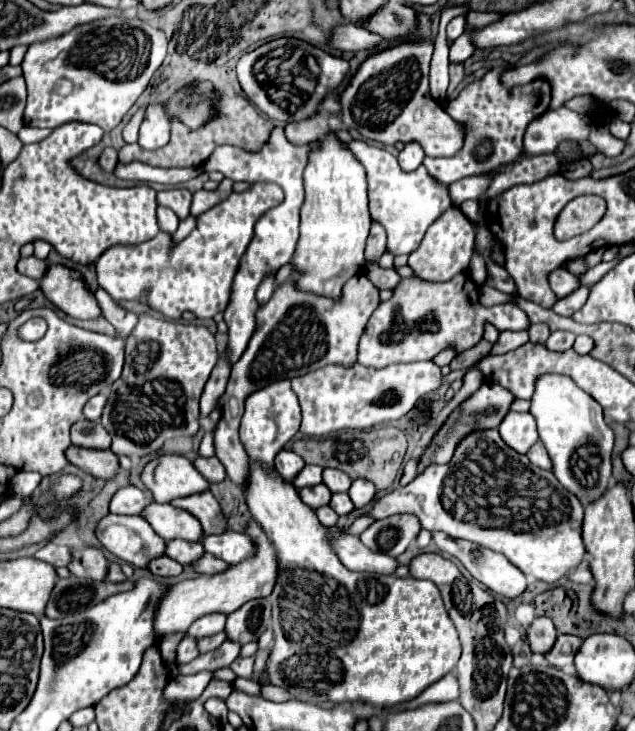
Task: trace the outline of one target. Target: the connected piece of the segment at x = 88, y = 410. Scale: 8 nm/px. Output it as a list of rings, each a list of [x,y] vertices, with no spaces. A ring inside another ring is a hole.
[[[105,394],[93,396],[93,398],[89,400],[89,404],[85,404],[85,408],[83,408],[83,416],[89,418],[89,420],[99,420],[99,418],[101,418],[101,412],[103,412],[103,408],[105,408],[105,400],[107,400]]]

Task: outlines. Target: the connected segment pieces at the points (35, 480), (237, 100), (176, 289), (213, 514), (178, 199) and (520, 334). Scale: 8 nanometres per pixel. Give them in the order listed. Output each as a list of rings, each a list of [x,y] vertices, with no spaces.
[[[19,470],[13,476],[13,480],[9,484],[9,490],[13,494],[17,494],[21,500],[27,500],[33,494],[33,490],[39,486],[39,482],[41,482],[41,474],[39,472],[21,472]]]
[[[215,90],[215,94],[219,96],[219,106],[205,126],[201,126],[199,130],[189,130],[179,118],[171,118],[171,122],[173,122],[171,124],[171,140],[165,148],[161,148],[157,152],[147,152],[147,150],[141,150],[137,144],[125,144],[119,150],[119,162],[141,160],[141,162],[147,162],[151,166],[161,166],[161,168],[191,168],[191,166],[197,168],[197,166],[203,166],[205,160],[211,156],[211,152],[221,144],[239,146],[249,152],[259,152],[267,144],[269,134],[275,128],[275,122],[269,120],[267,116],[259,114],[253,108],[253,104],[241,94],[229,96],[221,90]]]
[[[251,184],[241,194],[229,194],[225,200],[209,208],[197,218],[197,228],[177,246],[173,246],[171,236],[159,232],[153,240],[137,246],[113,246],[109,248],[95,264],[99,286],[113,298],[113,300],[137,300],[141,294],[147,294],[149,304],[153,310],[161,312],[165,318],[177,320],[183,312],[193,312],[197,318],[213,318],[217,312],[223,312],[229,304],[231,282],[237,272],[237,264],[251,242],[253,226],[259,216],[283,202],[283,190],[277,184]]]
[[[209,490],[185,498],[175,498],[171,504],[191,512],[201,522],[205,534],[221,534],[225,530],[225,518],[221,516],[221,508]]]
[[[163,190],[157,192],[157,204],[171,208],[181,220],[189,216],[189,206],[191,206],[191,192],[189,190]]]
[[[527,330],[501,332],[501,334],[499,334],[497,344],[495,344],[495,346],[493,346],[493,350],[491,350],[491,354],[505,354],[505,352],[511,352],[511,350],[515,350],[515,348],[523,346],[527,340],[529,340]]]

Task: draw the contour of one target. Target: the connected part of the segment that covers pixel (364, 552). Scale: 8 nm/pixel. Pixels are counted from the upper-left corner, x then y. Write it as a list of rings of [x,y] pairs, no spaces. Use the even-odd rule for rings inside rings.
[[[337,526],[331,528],[331,538],[339,560],[353,572],[375,572],[375,574],[393,574],[399,562],[391,556],[383,556],[379,552],[371,552],[359,536],[343,534]]]

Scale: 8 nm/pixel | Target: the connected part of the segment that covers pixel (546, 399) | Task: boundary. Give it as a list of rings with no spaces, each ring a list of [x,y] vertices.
[[[549,374],[537,380],[529,412],[537,422],[539,440],[545,444],[553,462],[551,472],[555,478],[563,484],[563,488],[573,492],[583,506],[597,502],[609,488],[613,472],[613,430],[603,420],[603,408],[589,398],[587,392],[581,392],[569,376]]]

